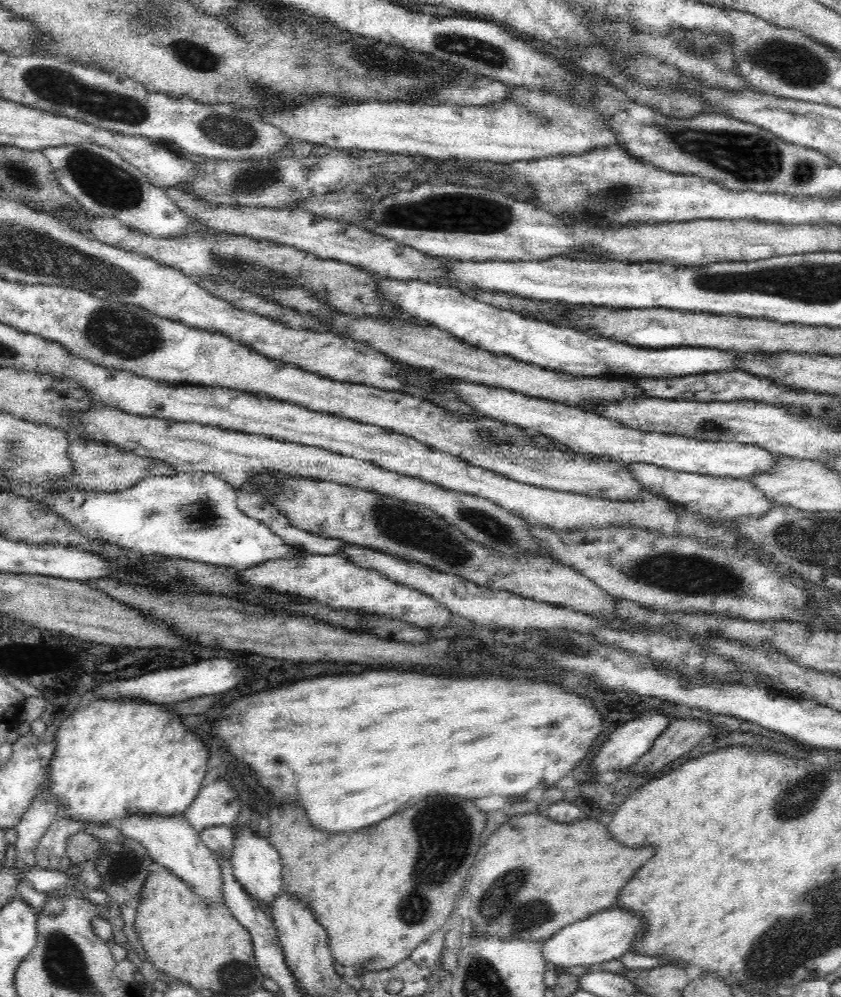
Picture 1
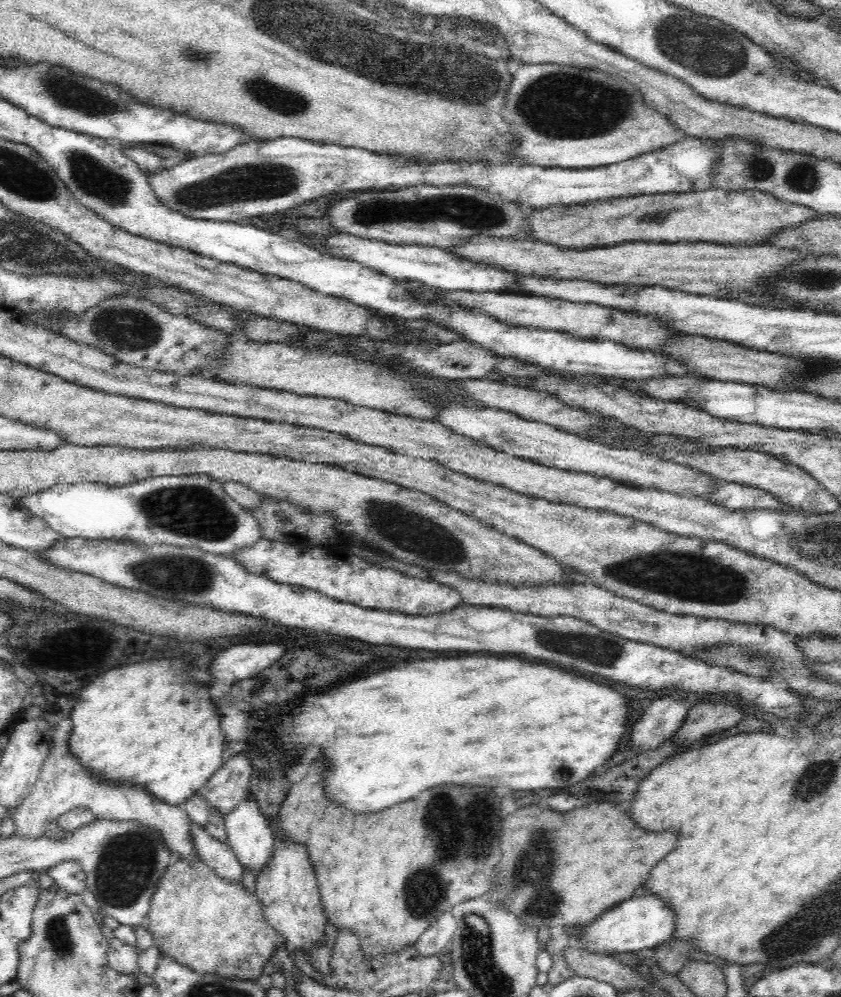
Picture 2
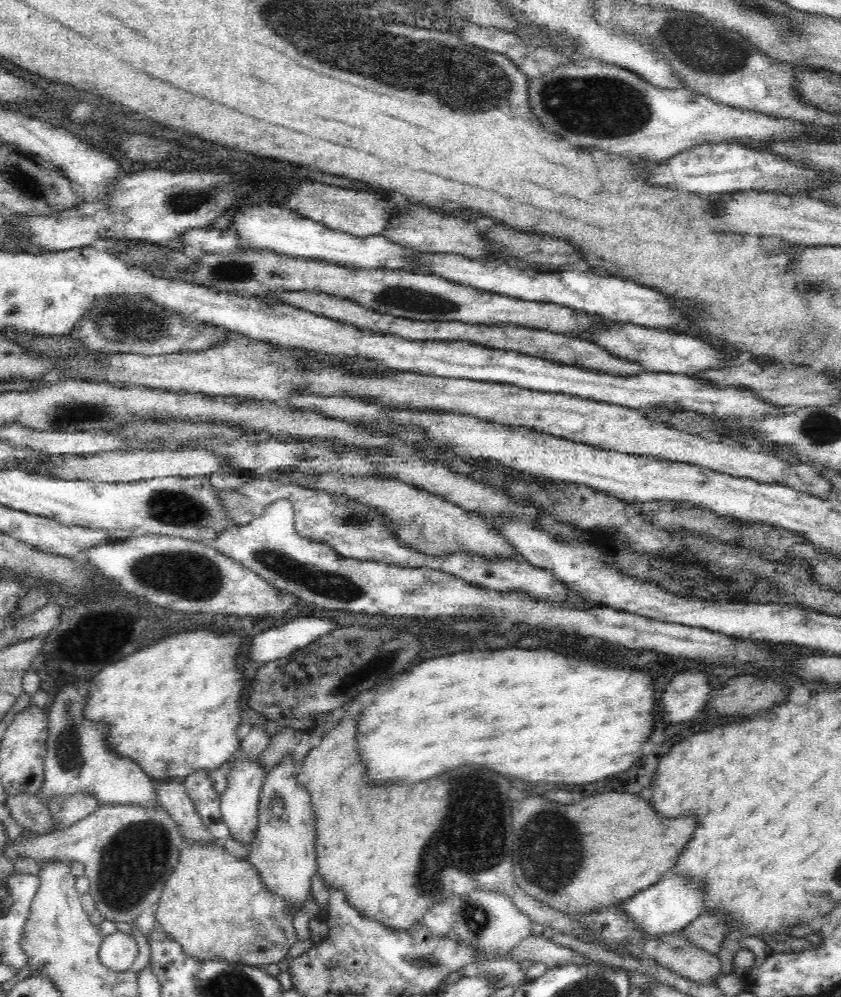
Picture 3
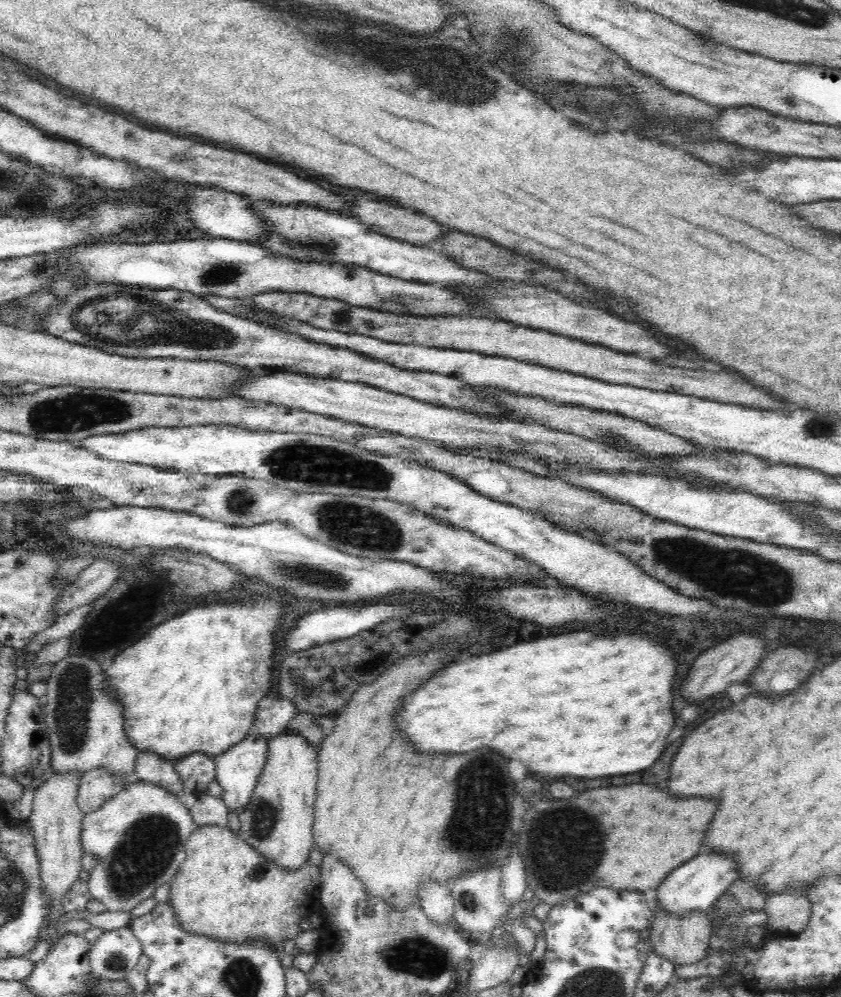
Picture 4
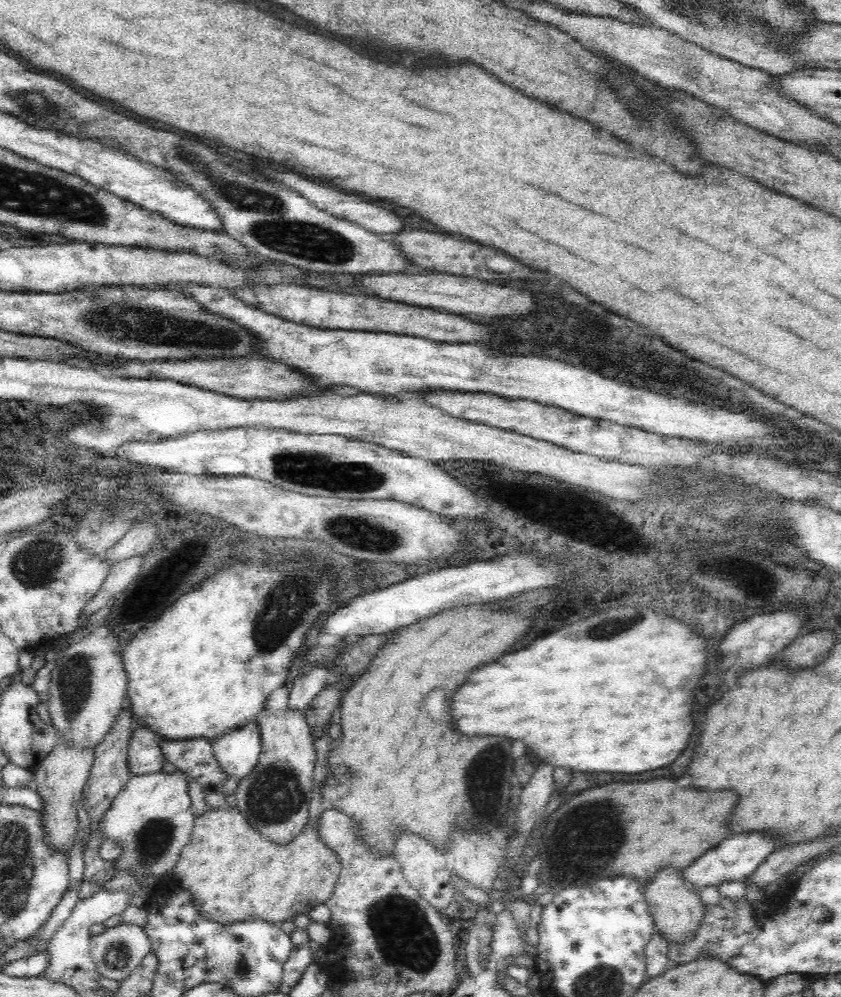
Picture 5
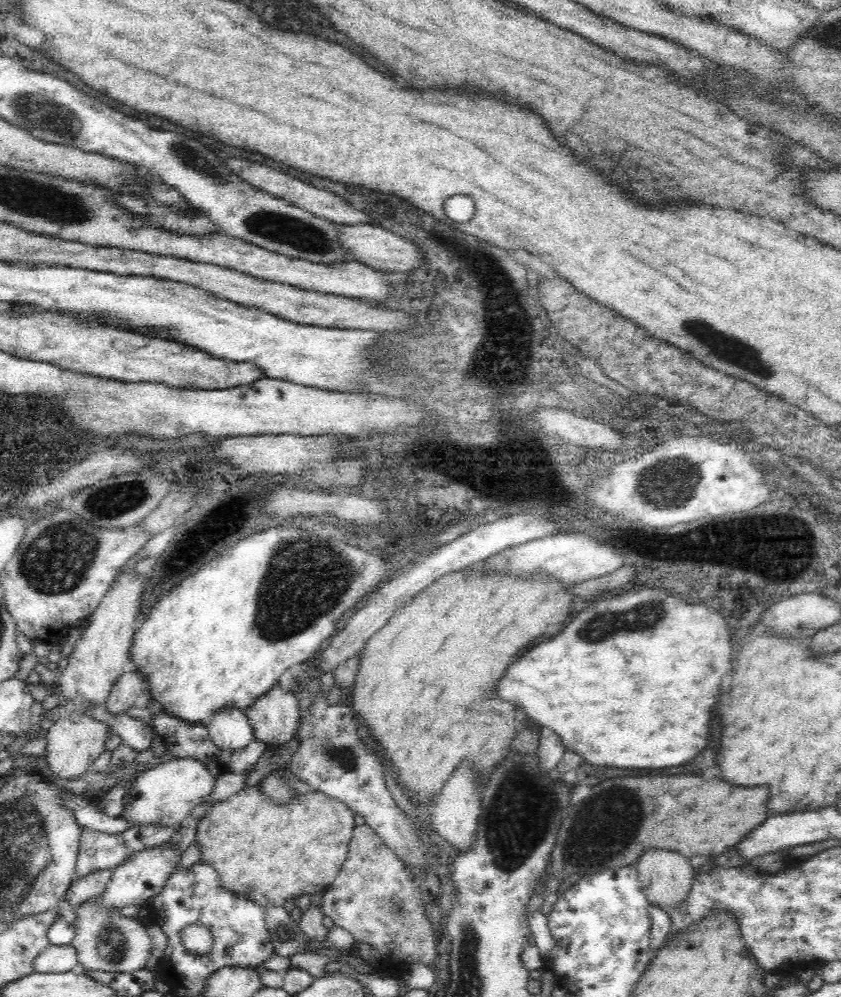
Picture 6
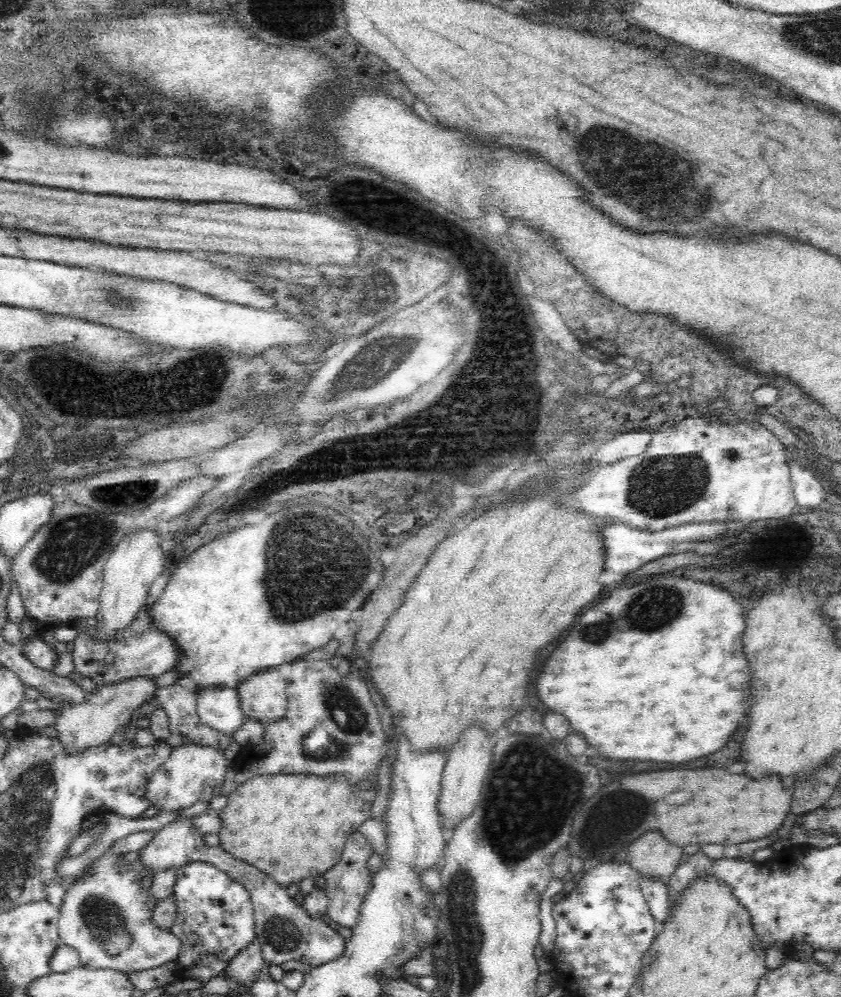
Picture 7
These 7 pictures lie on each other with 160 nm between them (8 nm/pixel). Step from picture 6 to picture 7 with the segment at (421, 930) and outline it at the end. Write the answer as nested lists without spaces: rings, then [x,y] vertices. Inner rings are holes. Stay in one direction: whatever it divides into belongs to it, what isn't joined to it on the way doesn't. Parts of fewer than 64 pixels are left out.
[[[355,831],[346,839],[342,860],[323,874],[326,880],[324,891],[329,900],[327,914],[341,927],[350,929],[358,926],[359,908],[371,886],[371,872],[368,869],[368,862],[373,853],[375,852],[370,841],[362,833]]]

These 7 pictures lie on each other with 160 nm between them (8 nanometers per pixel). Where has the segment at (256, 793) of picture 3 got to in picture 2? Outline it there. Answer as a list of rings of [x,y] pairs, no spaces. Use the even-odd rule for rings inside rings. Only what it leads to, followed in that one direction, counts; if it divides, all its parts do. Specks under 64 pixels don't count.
[[[253,798],[246,799],[224,818],[227,846],[244,871],[253,874],[270,866],[274,858],[274,838],[267,818],[260,813]]]

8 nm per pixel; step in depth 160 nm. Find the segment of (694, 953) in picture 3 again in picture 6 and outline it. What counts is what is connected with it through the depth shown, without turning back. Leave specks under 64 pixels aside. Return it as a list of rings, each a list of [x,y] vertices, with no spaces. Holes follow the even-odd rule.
[[[646,850],[642,858],[638,859],[636,866],[642,892],[650,907],[666,908],[678,907],[687,898],[693,881],[694,868],[691,860],[676,854],[676,852],[666,852],[666,850]]]

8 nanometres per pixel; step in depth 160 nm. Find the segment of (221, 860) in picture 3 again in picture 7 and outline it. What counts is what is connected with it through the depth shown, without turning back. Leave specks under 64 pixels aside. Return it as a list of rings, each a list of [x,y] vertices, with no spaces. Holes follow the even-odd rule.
[[[262,775],[260,777],[250,778],[250,781],[244,782],[242,787],[238,787],[228,796],[228,804],[222,809],[218,817],[223,825],[218,830],[219,844],[222,850],[224,850],[229,856],[232,856],[235,860],[240,860],[258,871],[272,877],[272,880],[282,888],[287,888],[291,884],[299,884],[305,878],[315,880],[316,877],[323,876],[325,872],[328,872],[331,868],[334,868],[340,860],[342,860],[342,854],[345,846],[346,839],[350,834],[358,831],[361,824],[371,817],[371,808],[376,798],[377,790],[373,790],[372,787],[366,787],[365,784],[360,786],[351,786],[347,782],[344,776],[334,776],[334,778],[316,778],[316,775]]]

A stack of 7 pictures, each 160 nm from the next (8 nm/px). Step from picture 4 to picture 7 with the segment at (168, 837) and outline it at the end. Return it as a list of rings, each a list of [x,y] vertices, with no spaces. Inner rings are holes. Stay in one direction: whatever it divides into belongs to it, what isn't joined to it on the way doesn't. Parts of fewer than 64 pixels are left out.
[[[183,745],[174,747],[168,760],[149,778],[147,800],[149,806],[156,807],[159,813],[181,811],[198,802],[210,802],[222,793],[229,762],[222,751],[208,746]]]

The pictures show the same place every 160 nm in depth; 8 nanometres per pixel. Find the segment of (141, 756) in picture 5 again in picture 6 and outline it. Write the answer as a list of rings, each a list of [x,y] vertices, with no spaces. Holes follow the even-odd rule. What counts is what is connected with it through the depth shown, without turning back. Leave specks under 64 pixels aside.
[[[104,705],[97,707],[90,707],[87,710],[87,716],[90,719],[103,722],[111,726],[115,733],[121,737],[123,744],[136,750],[137,754],[144,750],[151,749],[152,736],[154,736],[154,729],[151,725],[135,719],[129,715],[112,715],[106,711]]]

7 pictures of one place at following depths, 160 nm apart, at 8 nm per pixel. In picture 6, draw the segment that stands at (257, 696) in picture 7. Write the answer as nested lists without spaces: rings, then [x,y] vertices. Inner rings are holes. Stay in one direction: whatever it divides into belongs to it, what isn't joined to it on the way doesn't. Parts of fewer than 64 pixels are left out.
[[[278,684],[258,697],[245,713],[253,726],[255,747],[262,749],[260,756],[272,750],[272,756],[280,757],[282,748],[297,735],[301,725],[294,694],[282,691]]]

